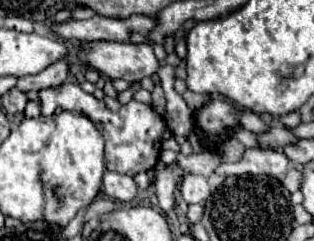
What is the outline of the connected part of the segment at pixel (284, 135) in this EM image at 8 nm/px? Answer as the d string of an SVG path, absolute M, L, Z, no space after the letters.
M278 125L278 127L270 127L268 133L258 135L258 143L260 143L260 147L274 147L274 149L280 149L282 145L292 143L292 141L296 141L296 137L290 135L282 125Z

